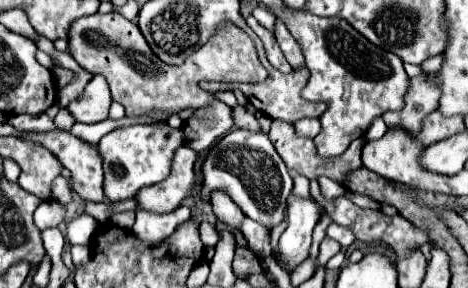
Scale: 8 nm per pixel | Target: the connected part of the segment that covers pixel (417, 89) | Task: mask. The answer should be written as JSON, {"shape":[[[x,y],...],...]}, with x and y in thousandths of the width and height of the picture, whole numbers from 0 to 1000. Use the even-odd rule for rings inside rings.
{"shape":[[[904,250],[900,264],[878,271],[878,299],[865,333],[865,375],[857,389],[823,389],[818,417],[831,444],[865,444],[874,465],[891,472],[900,458],[904,410],[934,382],[938,333],[942,313],[925,285],[921,257]]]}

